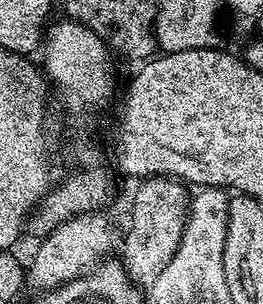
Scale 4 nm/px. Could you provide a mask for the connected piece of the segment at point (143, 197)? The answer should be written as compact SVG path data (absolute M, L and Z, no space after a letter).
M165 175L147 177L139 180L137 185L134 206L130 209L131 229L126 233L120 257L130 280L139 287L148 287L156 283L164 267L168 267L172 255L176 255L176 247L180 247L192 193L183 182Z

